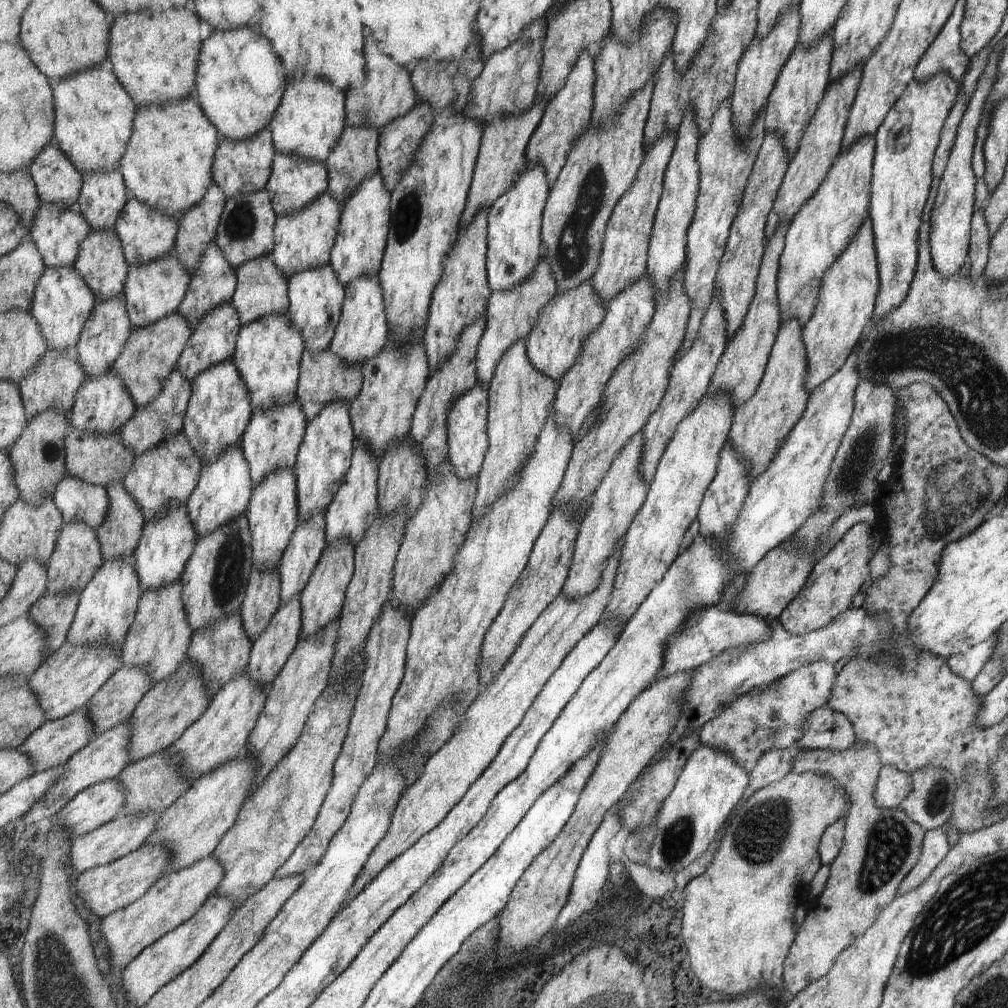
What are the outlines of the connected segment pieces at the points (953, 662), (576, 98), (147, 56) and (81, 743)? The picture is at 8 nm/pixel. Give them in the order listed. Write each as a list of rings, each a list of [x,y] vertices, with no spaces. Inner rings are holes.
[[[993,633],[981,644],[973,645],[966,653],[954,654],[943,662],[955,676],[971,684],[975,680],[975,676],[979,674],[983,664],[989,660],[989,656],[993,652],[993,646],[995,646],[995,642],[993,642],[995,636],[997,634]]]
[[[583,52],[579,56],[579,62],[575,64],[575,70],[570,72],[571,76],[567,80],[566,87],[558,92],[553,102],[548,102],[542,123],[531,136],[526,152],[527,162],[529,162],[529,167],[537,166],[537,164],[545,166],[551,188],[555,188],[559,175],[566,167],[567,159],[574,151],[575,144],[583,138],[583,134],[589,130],[591,125],[595,106],[595,82],[597,82],[598,75],[598,72],[595,72],[595,62],[595,58],[589,52]]]
[[[171,8],[167,12],[151,14],[151,12],[137,12],[137,14],[123,14],[117,16],[115,24],[111,26],[111,50],[108,55],[108,63],[113,67],[114,73],[119,77],[123,88],[131,93],[134,103],[138,108],[147,104],[169,104],[177,100],[187,100],[193,97],[193,86],[197,82],[199,50],[201,50],[201,20],[191,10],[177,10]]]
[[[83,707],[73,714],[65,716],[65,718],[46,722],[21,744],[21,752],[26,752],[27,756],[33,760],[33,764],[35,764],[34,775],[37,772],[47,772],[47,770],[65,764],[71,756],[85,748],[94,737],[95,727],[93,720],[91,720],[89,708]]]

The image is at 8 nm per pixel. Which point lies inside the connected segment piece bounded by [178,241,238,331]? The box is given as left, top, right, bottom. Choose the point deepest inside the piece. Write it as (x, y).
(215, 283)

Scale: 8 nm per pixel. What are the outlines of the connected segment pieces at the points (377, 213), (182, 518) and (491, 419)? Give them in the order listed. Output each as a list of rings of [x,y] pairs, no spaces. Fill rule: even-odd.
[[[377,171],[373,176],[367,176],[351,196],[351,200],[347,200],[345,206],[342,206],[342,226],[339,227],[339,236],[332,250],[331,266],[338,273],[339,282],[344,289],[361,276],[378,278],[382,271],[390,235],[391,200],[392,194],[387,190],[386,181]]]
[[[173,504],[159,520],[146,524],[139,548],[133,556],[142,590],[147,592],[155,588],[167,588],[167,584],[175,584],[177,580],[181,580],[197,542],[198,532],[191,522],[186,504]]]
[[[519,340],[503,355],[502,363],[495,371],[495,378],[490,386],[490,411],[488,414],[488,432],[490,450],[487,451],[482,471],[479,473],[477,498],[472,522],[483,520],[487,508],[499,496],[507,496],[511,488],[515,488],[515,480],[519,480],[527,460],[535,454],[539,436],[550,419],[552,408],[559,390],[560,382],[545,376],[535,368],[531,357],[527,354],[527,340]]]

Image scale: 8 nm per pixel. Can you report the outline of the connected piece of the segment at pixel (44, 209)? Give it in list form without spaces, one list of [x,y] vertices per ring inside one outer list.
[[[55,202],[41,205],[37,218],[33,220],[33,230],[29,233],[29,237],[38,245],[39,252],[42,252],[46,268],[63,268],[77,264],[83,240],[87,240],[91,231],[91,225],[77,208],[67,208],[65,204]]]

